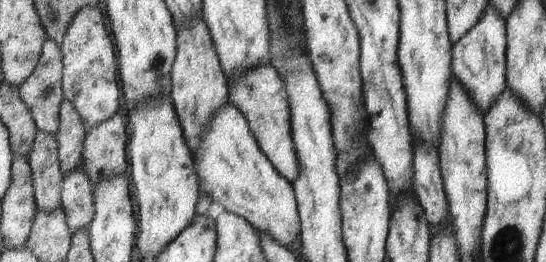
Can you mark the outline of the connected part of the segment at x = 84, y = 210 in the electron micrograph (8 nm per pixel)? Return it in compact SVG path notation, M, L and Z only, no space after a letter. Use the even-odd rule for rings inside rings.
M82 168L72 172L64 180L61 208L66 212L67 224L73 236L77 231L89 228L94 222L94 185Z

